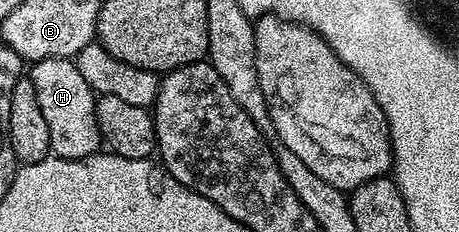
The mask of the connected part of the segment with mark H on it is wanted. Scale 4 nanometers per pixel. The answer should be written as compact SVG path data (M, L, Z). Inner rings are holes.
M48 58L32 63L27 76L35 84L35 96L39 100L39 108L43 112L43 117L47 119L47 129L51 135L51 154L54 158L66 158L67 160L79 160L80 158L90 158L92 154L98 153L102 149L101 133L99 124L95 120L95 104L97 98L93 90L83 80L83 75L79 73L76 61L68 58Z

